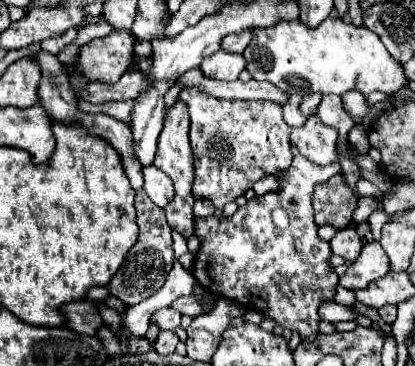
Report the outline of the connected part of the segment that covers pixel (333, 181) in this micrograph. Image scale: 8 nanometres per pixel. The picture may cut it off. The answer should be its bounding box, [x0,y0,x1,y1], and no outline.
[313,175,357,229]

